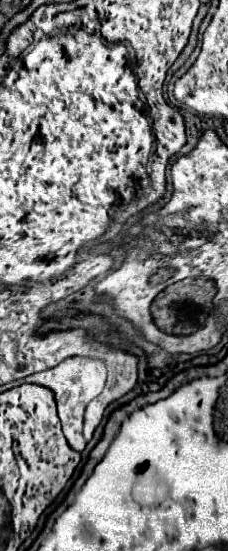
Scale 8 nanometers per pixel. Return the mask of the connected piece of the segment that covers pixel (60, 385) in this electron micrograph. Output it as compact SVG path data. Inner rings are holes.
M69 358L51 370L43 370L39 374L31 374L25 378L25 382L29 382L29 384L39 384L53 392L57 412L59 412L59 418L63 424L63 434L75 452L83 452L83 448L87 444L87 440L83 438L83 412L85 412L87 404L103 392L105 376L107 376L107 370L101 360Z

